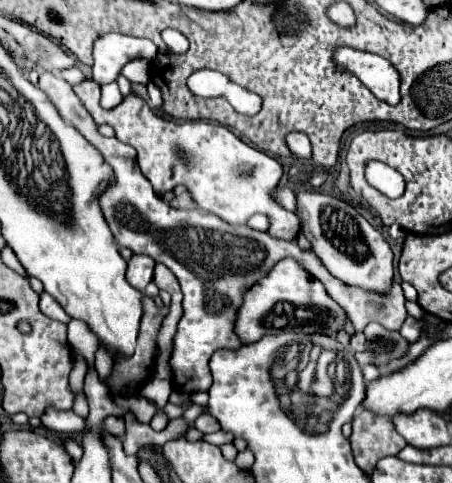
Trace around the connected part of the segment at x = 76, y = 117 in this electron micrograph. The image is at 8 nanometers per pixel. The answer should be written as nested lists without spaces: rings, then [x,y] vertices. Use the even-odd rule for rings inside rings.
[[[55,73],[39,75],[39,89],[49,97],[49,101],[59,111],[61,119],[73,125],[111,165],[113,183],[99,197],[101,211],[115,241],[121,247],[129,247],[133,253],[145,253],[155,261],[163,263],[177,277],[183,291],[183,315],[173,337],[173,355],[170,358],[171,383],[179,393],[193,395],[197,391],[207,391],[211,387],[209,359],[219,349],[237,349],[241,341],[233,335],[233,321],[237,307],[241,305],[243,293],[255,285],[277,261],[283,257],[295,257],[305,271],[325,285],[327,295],[341,303],[343,311],[349,315],[355,331],[363,331],[367,323],[381,323],[385,329],[397,331],[407,317],[405,297],[401,283],[393,281],[387,293],[367,291],[353,287],[335,279],[321,263],[321,259],[311,249],[301,249],[297,241],[275,239],[269,233],[255,231],[247,225],[225,223],[217,215],[209,215],[203,209],[173,209],[163,199],[153,193],[151,183],[141,175],[135,163],[133,147],[121,143],[119,139],[103,137],[97,131],[97,123],[81,105],[73,87]]]

